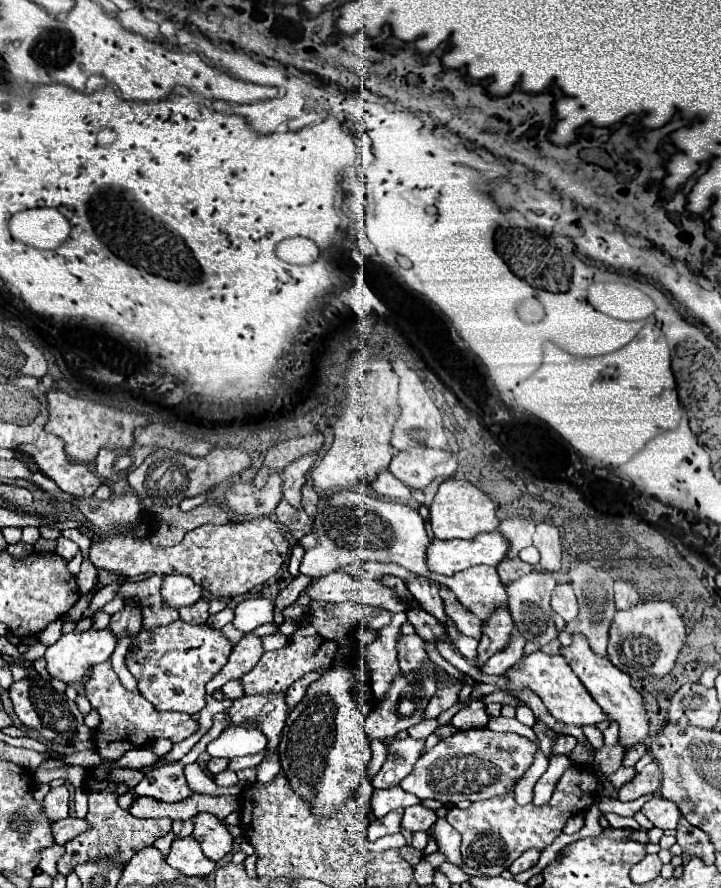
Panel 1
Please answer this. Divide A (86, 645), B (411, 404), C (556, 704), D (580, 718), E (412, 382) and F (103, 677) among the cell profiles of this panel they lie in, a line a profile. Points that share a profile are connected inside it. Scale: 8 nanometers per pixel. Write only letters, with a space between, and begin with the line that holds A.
A
B E
C D
F

